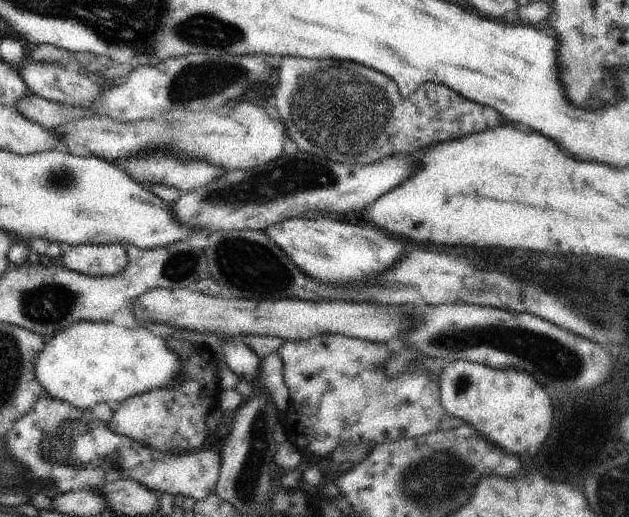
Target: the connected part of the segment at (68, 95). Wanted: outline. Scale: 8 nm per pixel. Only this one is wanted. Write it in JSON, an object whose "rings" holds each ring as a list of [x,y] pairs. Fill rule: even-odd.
{"rings":[[[34,60],[22,61],[16,68],[28,90],[50,102],[90,108],[104,92],[104,86],[99,86],[75,69]]]}

